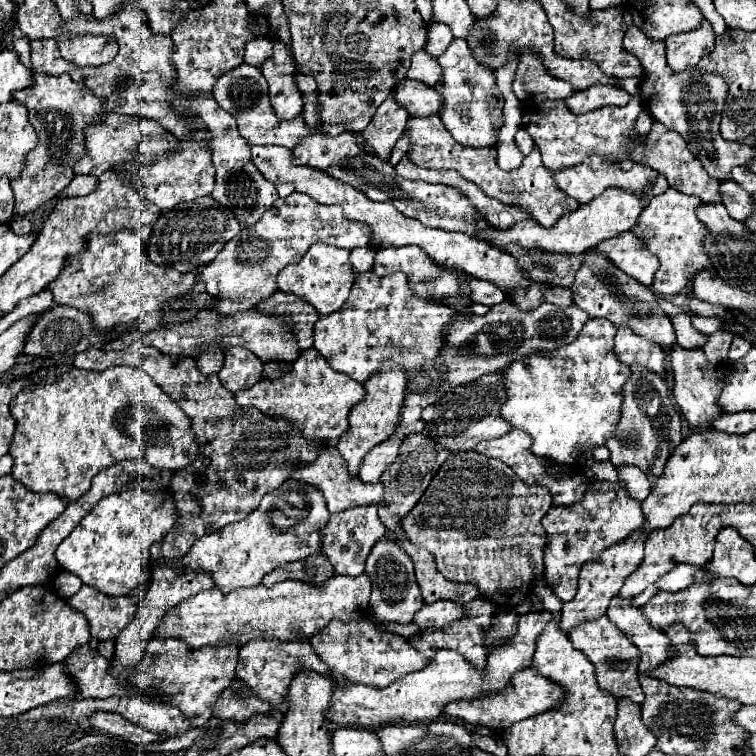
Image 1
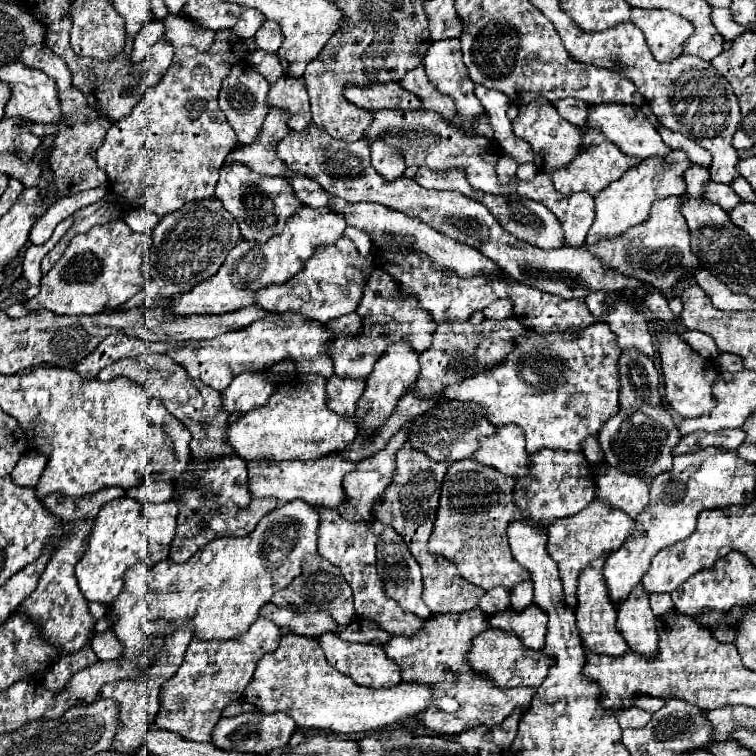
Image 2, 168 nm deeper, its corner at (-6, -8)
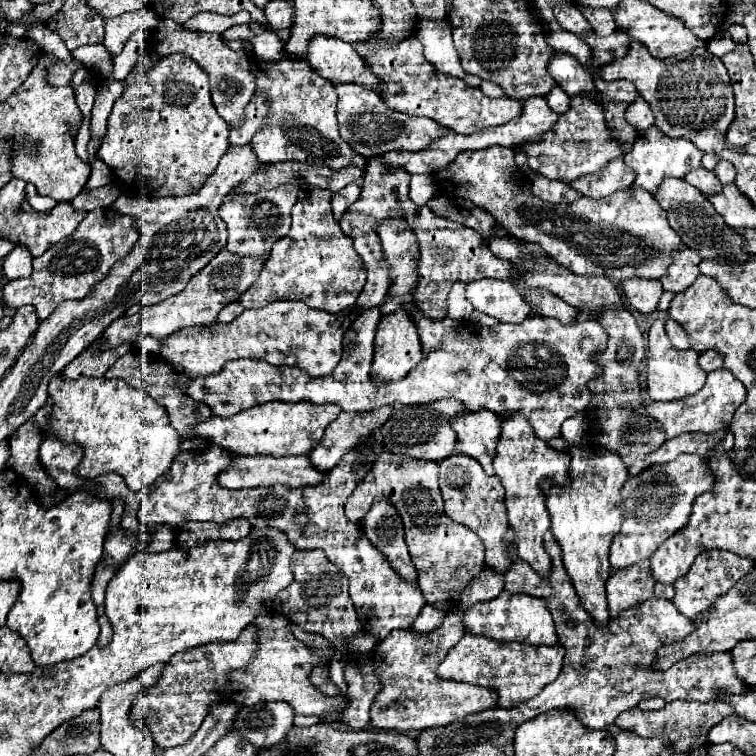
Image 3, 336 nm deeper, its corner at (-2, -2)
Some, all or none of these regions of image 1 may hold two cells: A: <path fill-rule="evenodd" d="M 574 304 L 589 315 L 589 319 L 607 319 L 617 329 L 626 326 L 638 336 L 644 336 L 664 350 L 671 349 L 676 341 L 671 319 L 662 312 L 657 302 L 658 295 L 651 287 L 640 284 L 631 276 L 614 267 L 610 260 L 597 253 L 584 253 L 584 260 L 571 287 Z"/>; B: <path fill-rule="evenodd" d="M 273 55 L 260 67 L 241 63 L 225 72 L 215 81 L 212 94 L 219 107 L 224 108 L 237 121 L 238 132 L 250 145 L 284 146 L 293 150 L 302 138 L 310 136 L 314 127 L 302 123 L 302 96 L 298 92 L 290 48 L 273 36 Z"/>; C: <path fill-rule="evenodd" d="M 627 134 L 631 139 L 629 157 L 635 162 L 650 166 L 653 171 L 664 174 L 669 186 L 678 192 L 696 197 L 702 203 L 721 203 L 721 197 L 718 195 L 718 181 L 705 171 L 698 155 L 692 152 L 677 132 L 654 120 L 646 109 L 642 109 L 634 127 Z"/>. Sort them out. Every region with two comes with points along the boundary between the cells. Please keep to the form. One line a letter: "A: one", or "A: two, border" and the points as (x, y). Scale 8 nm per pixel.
A: one
B: two, border (260, 67), (275, 117), (286, 122), (301, 113)
C: two, border (654, 120), (643, 137), (633, 127)

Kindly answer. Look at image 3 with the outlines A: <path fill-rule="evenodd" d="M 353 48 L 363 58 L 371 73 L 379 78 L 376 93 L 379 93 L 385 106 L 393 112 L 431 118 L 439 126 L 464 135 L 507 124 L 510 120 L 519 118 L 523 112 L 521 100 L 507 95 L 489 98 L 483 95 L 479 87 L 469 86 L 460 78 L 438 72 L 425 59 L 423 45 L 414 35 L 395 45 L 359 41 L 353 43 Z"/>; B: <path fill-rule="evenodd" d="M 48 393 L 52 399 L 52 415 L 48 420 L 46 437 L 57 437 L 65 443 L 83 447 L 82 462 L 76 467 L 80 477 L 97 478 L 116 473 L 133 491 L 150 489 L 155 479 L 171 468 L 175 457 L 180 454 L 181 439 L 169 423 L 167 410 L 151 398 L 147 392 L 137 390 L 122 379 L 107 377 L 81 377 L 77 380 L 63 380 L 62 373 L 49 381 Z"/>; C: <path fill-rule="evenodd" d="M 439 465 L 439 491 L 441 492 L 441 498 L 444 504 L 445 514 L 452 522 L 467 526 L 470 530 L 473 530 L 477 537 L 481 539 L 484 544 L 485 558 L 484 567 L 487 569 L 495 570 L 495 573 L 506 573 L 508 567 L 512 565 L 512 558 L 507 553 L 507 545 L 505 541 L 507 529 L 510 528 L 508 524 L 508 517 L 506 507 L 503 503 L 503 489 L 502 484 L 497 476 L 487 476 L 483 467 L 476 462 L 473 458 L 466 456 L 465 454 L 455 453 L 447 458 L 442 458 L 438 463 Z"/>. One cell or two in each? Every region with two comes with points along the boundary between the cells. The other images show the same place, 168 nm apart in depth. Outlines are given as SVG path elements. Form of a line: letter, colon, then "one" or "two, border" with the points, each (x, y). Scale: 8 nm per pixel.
A: one
B: one
C: one

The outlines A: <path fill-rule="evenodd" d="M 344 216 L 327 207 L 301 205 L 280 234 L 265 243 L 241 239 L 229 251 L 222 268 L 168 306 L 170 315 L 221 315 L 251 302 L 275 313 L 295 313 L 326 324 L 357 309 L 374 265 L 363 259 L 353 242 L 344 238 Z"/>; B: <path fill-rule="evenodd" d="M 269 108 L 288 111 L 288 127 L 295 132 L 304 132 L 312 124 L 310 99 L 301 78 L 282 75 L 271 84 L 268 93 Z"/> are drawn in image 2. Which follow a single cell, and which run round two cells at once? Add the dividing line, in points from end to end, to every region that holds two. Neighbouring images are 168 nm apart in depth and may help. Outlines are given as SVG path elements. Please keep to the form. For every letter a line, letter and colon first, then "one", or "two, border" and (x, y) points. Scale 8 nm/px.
A: two, border (343, 238), (318, 246), (299, 271), (284, 283), (263, 287), (254, 294), (253, 301)
B: one

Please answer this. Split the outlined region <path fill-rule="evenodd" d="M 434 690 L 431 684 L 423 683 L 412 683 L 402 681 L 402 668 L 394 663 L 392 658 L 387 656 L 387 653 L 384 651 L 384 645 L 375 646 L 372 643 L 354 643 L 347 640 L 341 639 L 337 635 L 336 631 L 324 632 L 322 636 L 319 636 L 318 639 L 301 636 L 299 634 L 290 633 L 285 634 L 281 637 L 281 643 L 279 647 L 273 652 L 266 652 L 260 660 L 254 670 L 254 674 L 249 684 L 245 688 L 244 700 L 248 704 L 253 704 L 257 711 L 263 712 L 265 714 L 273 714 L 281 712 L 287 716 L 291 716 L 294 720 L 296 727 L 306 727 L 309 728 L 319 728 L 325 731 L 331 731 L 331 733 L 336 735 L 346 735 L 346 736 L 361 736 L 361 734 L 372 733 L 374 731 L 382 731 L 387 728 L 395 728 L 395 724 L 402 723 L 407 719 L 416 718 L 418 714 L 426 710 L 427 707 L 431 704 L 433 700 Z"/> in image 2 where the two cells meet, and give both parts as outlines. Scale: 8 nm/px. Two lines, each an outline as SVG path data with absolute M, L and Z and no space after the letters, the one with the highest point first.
M336 631L324 632L318 638L325 659L332 664L338 672L350 676L355 684L366 686L371 689L391 688L402 681L402 668L387 656L384 645L375 646L372 643L354 643L341 639Z
M290 633L281 637L281 643L276 650L266 652L258 660L243 698L248 704L253 704L257 711L265 714L281 712L291 716L296 727L319 728L336 735L357 737L361 734L395 728L394 725L399 722L418 717L418 714L431 704L433 696L434 690L431 684L401 681L400 684L389 689L371 689L355 684L350 676L338 672L332 664L327 662L318 639Z

